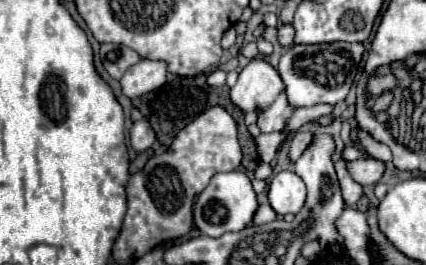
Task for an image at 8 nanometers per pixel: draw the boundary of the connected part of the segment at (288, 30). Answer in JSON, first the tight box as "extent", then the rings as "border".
{"extent":[278,24,294,46],"border":[[[280,24],[278,28],[278,40],[282,46],[290,46],[294,40],[294,28],[292,24]]]}

